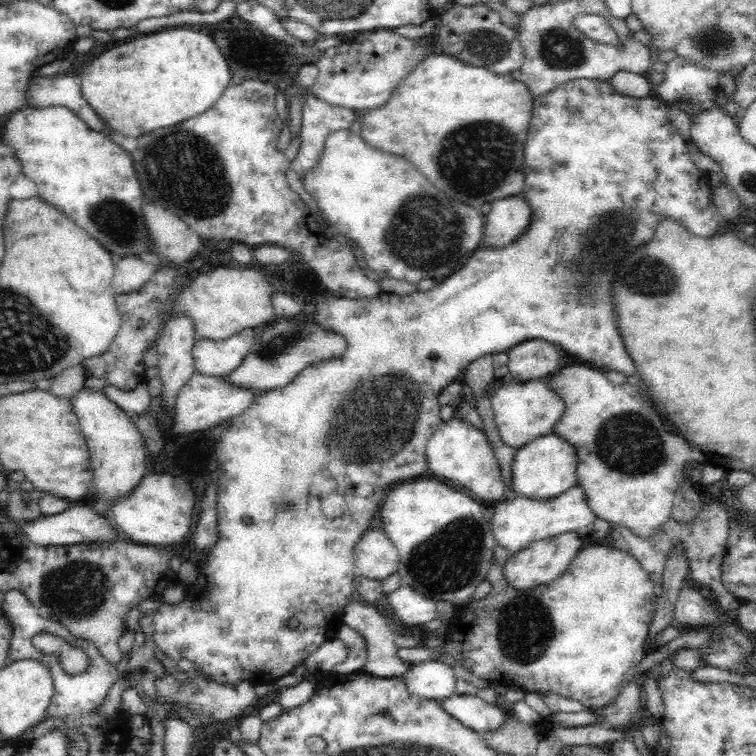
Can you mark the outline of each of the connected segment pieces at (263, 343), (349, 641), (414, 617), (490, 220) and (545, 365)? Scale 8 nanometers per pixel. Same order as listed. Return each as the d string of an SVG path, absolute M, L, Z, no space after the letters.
M312 318L276 319L272 324L266 325L266 328L262 330L262 334L255 336L255 340L256 342L248 350L248 354L240 367L222 377L228 383L232 383L233 386L252 388L256 392L266 392L287 386L301 370L315 363L342 357L347 350L346 340L342 336L331 332L331 330L322 329L322 326L319 326L316 320L312 320Z
M346 624L339 628L337 637L348 648L348 654L344 662L337 664L333 668L333 672L349 675L351 672L362 669L367 658L367 647L364 637Z
M400 586L392 594L387 594L387 600L400 621L415 627L430 622L436 616L437 602L410 586Z
M514 195L494 200L490 212L484 217L485 224L483 226L482 245L502 248L526 232L532 218L532 210L530 210L530 205L524 200L523 196Z
M534 339L520 342L509 348L509 373L520 380L542 379L560 364L560 347L546 340Z

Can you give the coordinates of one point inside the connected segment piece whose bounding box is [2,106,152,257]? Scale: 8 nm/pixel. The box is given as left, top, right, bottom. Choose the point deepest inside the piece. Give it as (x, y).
(93, 180)

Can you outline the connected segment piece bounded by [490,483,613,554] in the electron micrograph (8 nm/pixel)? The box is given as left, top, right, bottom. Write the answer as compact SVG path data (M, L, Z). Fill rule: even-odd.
M576 483L572 488L551 499L532 499L524 495L505 497L497 506L492 505L490 524L496 542L514 554L531 542L544 540L564 532L577 532L584 538L583 544L592 544L598 538L608 536L613 524L598 518L588 505L584 489Z

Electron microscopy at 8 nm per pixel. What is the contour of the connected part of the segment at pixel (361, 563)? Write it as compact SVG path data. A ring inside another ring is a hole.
M376 524L360 537L354 556L357 572L372 580L384 580L396 572L399 565L397 548Z

